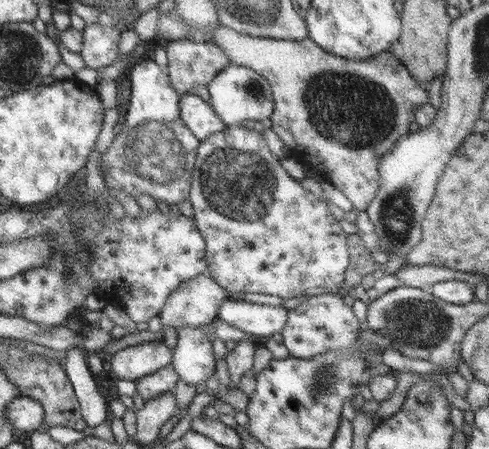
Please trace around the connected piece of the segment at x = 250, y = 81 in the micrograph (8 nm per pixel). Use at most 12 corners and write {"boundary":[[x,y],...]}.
{"boundary":[[231,63],[207,84],[228,127],[270,119],[270,82]]}

